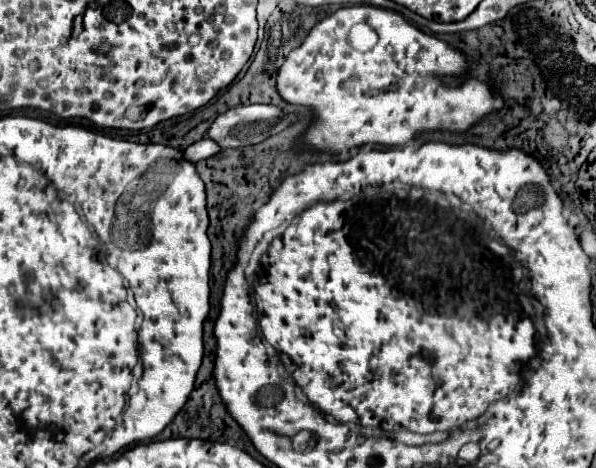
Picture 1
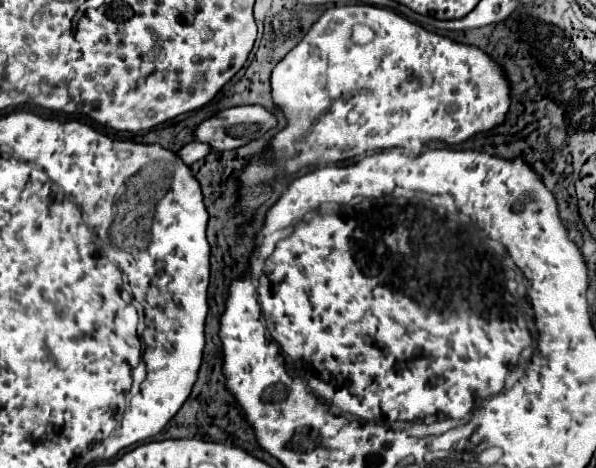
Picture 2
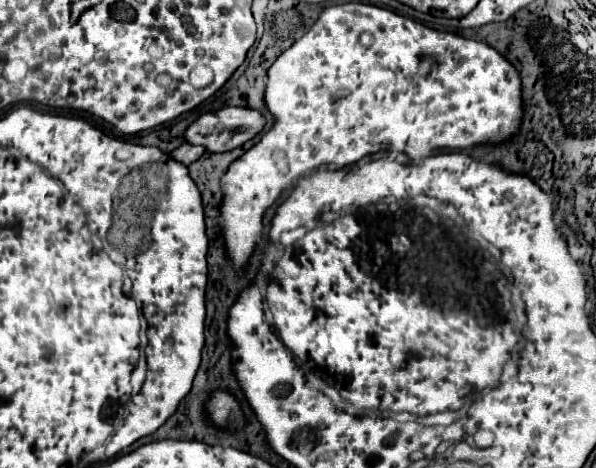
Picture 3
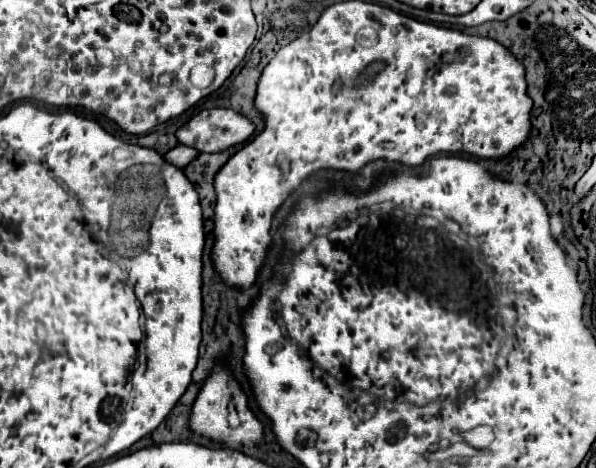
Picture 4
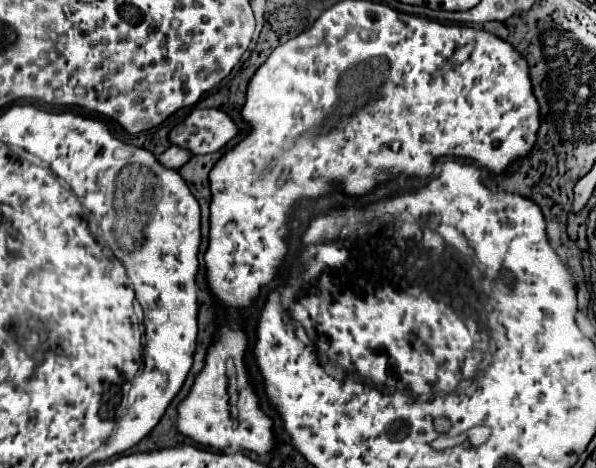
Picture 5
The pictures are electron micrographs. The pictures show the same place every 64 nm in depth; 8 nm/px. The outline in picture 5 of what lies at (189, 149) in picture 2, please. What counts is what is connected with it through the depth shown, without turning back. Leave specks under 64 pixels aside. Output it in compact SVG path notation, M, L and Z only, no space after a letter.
M170 146L164 154L158 156L160 164L164 164L166 168L172 168L172 170L178 170L182 168L188 160L190 160L192 152L184 152L184 148L176 148L176 146Z

